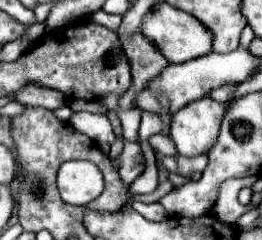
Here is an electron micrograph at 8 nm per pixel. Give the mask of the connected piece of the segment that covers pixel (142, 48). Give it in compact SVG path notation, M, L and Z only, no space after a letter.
M134 32L126 42L124 42L124 52L130 60L132 66L132 88L124 94L119 102L122 110L137 109L136 96L142 92L152 78L156 78L164 66L168 66L168 60L160 56L160 52L142 36L142 32Z

